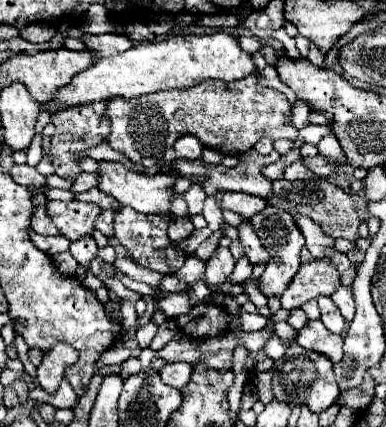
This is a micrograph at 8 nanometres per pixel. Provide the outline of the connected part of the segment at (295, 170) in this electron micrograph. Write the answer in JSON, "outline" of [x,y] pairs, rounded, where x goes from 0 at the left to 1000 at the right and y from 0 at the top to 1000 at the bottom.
{"outline":[[[785,375],[754,384],[749,393],[738,393],[738,417],[749,422],[780,422],[780,417],[811,417],[811,403],[785,384]]]}

